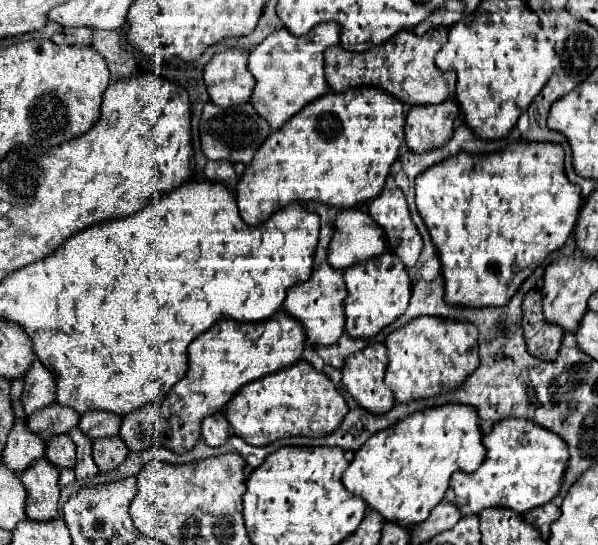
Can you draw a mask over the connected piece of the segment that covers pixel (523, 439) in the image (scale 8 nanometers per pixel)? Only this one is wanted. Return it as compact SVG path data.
M507 417L495 423L483 437L487 457L473 473L453 473L451 487L455 489L455 505L463 515L479 513L485 507L509 507L517 513L549 503L559 487L569 463L569 447L565 441L545 427L529 421Z

